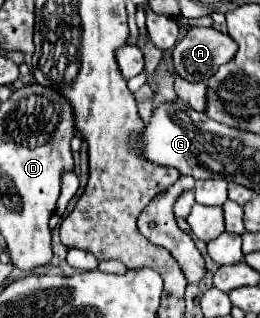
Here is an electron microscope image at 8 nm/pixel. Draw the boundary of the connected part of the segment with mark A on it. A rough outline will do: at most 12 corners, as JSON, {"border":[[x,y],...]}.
{"border":[[188,28],[172,54],[188,82],[230,62],[236,42],[216,28]]}

